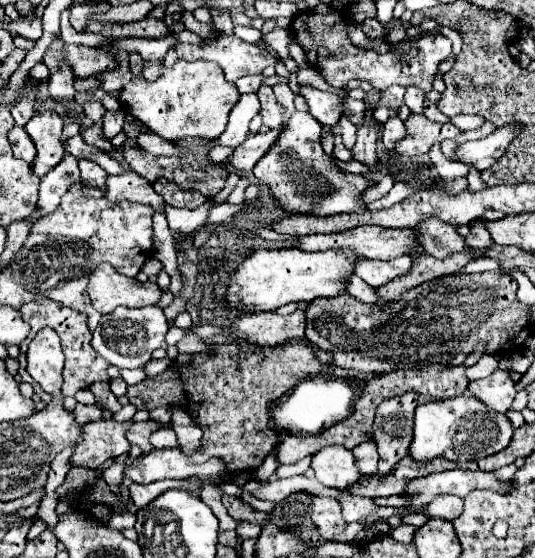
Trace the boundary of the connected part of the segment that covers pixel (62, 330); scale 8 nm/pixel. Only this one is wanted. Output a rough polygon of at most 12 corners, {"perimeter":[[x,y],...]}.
{"perimeter":[[40,298],[20,308],[30,336],[52,326],[66,354],[64,396],[96,380],[108,362],[92,350],[86,316]]}

